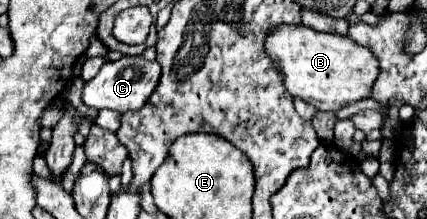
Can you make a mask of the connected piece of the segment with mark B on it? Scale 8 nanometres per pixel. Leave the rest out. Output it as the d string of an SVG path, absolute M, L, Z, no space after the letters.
M303 24L299 26L277 26L267 36L267 54L279 64L281 74L285 76L285 88L299 96L301 100L313 104L317 110L331 110L337 112L339 108L359 102L363 98L371 98L371 88L379 76L379 60L369 48L363 48L361 44L355 44L349 36L339 34L321 34L315 32Z

